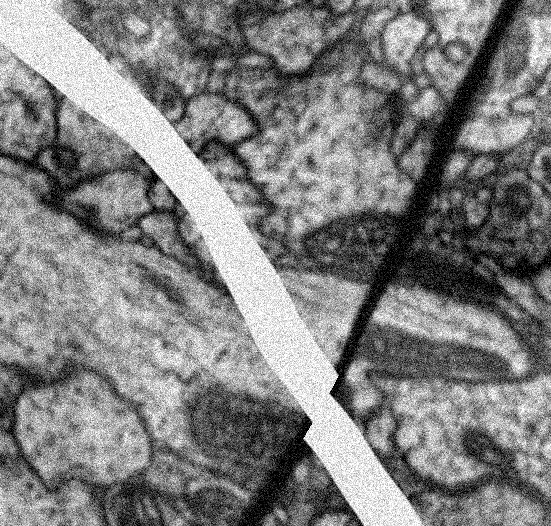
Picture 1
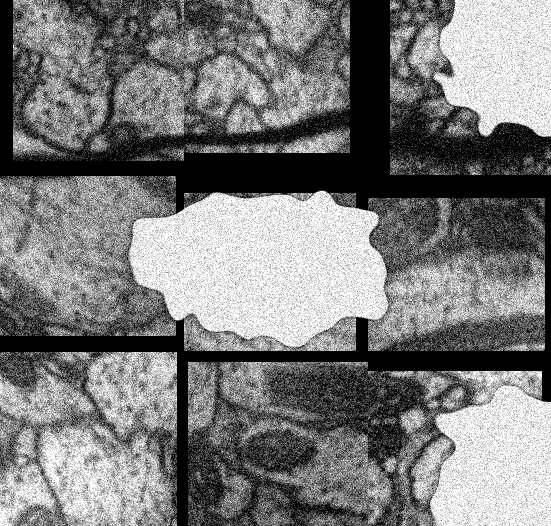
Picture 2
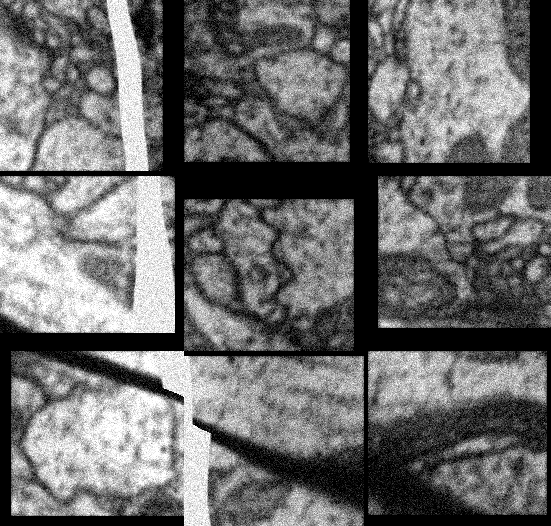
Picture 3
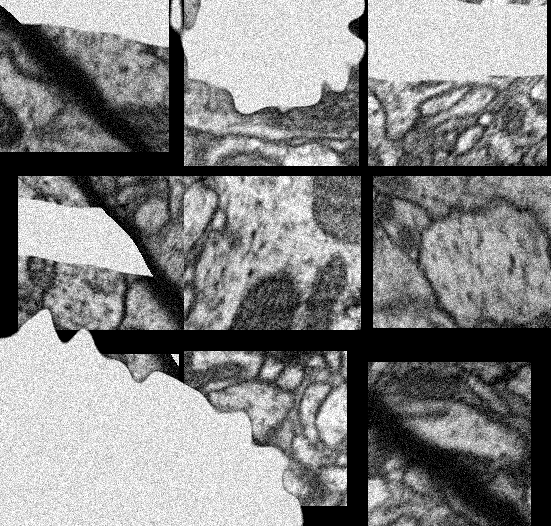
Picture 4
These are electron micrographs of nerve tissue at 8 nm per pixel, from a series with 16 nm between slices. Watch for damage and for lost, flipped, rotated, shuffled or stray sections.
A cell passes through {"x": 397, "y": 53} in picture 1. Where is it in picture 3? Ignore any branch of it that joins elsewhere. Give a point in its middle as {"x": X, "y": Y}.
{"x": 390, "y": 84}

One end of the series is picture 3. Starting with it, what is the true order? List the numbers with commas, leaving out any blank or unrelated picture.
3, 4, 2, 1

